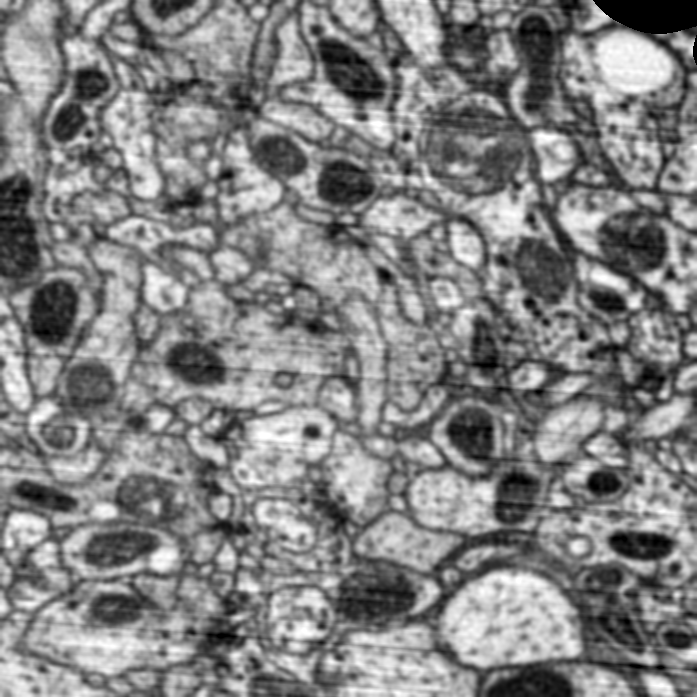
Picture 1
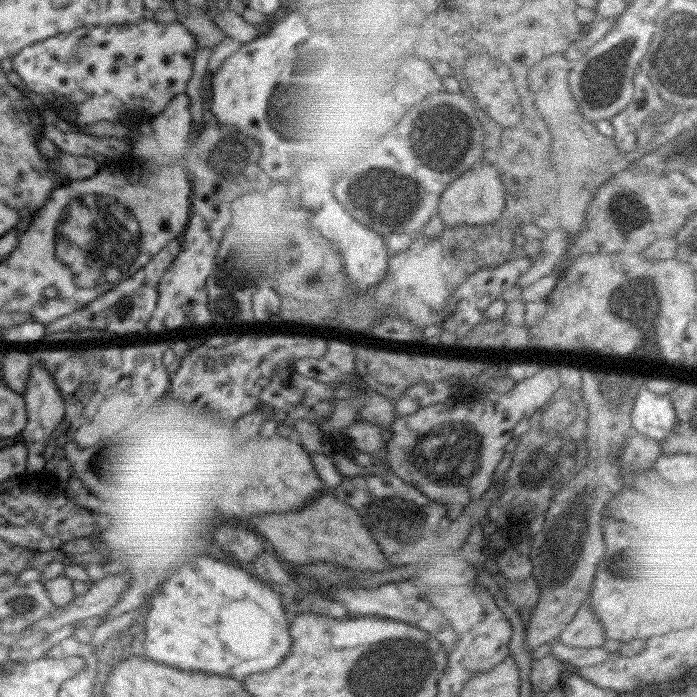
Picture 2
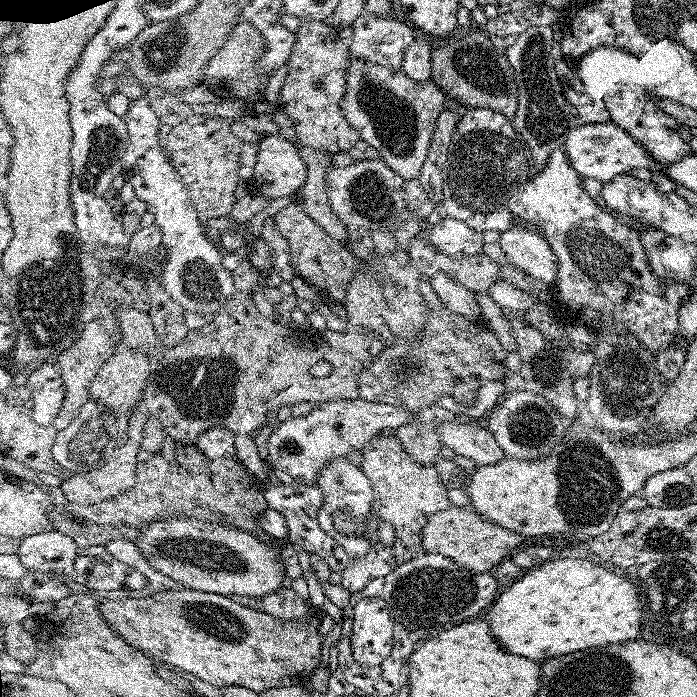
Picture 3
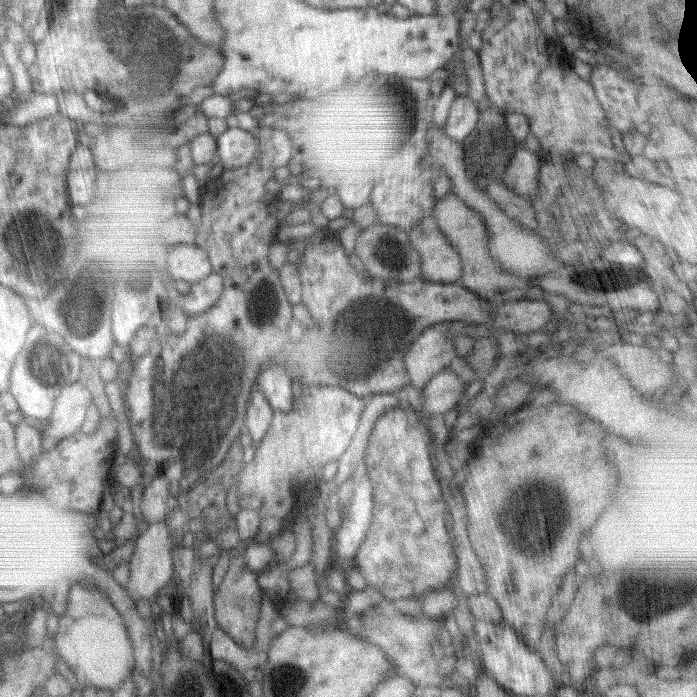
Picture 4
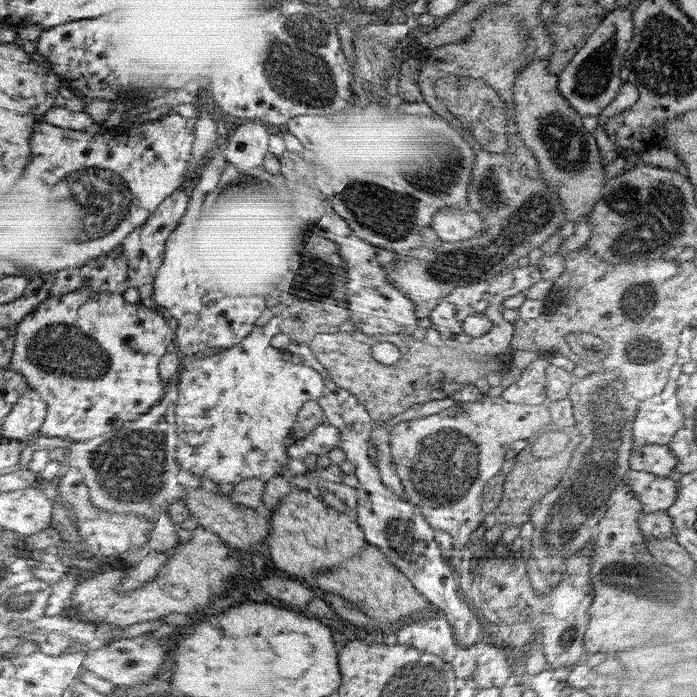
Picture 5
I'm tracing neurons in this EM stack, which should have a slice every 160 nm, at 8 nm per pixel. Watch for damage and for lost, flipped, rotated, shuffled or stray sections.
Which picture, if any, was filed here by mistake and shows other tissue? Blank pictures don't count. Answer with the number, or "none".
4

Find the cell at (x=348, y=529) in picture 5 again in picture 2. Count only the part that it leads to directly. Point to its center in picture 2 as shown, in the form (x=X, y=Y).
(x=264, y=473)

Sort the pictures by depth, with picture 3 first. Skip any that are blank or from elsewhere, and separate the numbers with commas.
3, 1, 2, 5

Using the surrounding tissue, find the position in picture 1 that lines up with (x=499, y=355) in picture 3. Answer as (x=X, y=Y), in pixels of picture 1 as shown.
(x=442, y=352)

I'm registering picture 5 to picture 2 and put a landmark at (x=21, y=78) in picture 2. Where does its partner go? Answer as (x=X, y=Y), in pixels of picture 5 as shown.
(x=39, y=61)

